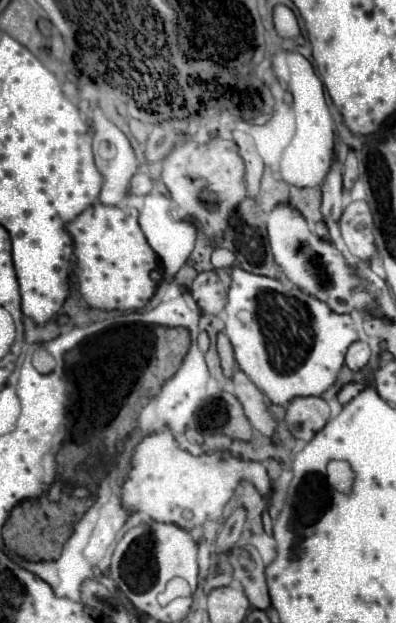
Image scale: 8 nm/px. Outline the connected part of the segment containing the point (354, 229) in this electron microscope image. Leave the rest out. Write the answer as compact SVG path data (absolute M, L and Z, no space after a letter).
M367 202L349 204L339 220L339 226L343 242L353 256L365 262L377 256L375 238L373 238L373 218Z

